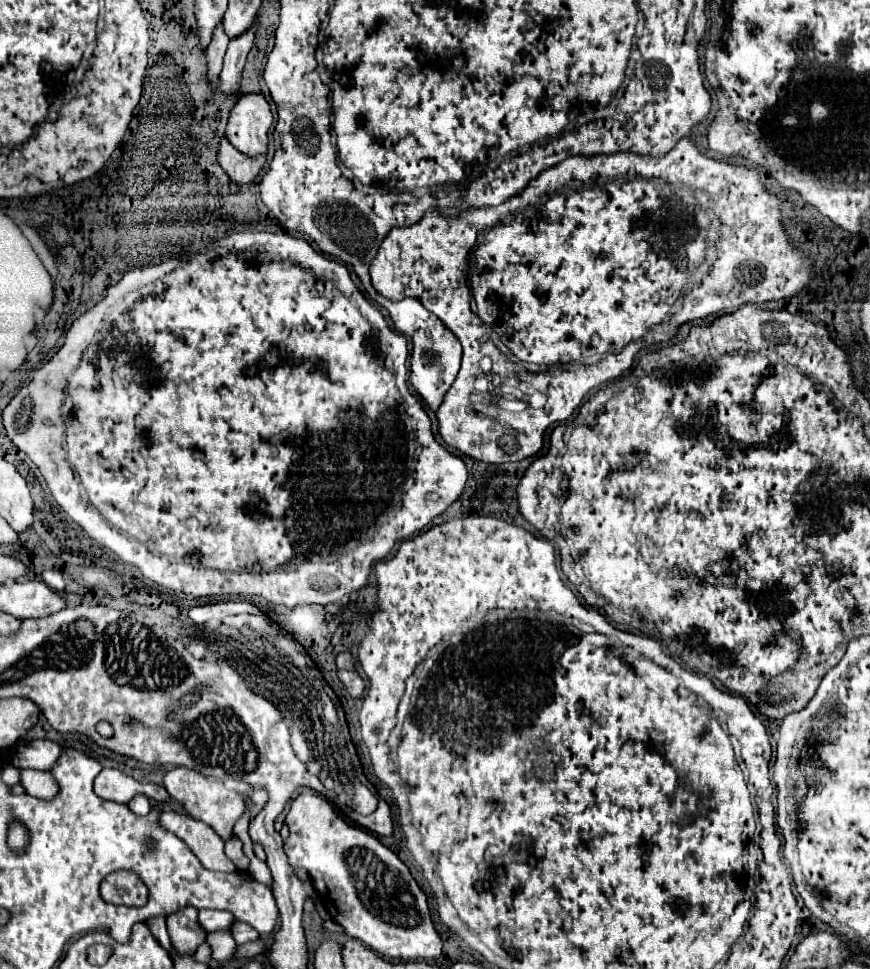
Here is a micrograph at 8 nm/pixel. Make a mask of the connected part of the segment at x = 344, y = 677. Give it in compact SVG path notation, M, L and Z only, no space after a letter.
M342 670L342 672L338 672L338 676L340 676L344 688L348 690L348 694L350 694L352 698L360 698L360 696L364 694L366 684L364 684L364 680L360 678L358 672L346 672L346 670Z

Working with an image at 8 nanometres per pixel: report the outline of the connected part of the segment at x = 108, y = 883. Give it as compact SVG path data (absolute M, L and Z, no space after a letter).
M116 870L102 880L100 896L112 904L144 906L148 902L148 890L138 874L132 870Z

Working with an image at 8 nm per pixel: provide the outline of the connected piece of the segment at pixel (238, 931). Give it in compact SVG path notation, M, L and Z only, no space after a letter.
M234 922L232 936L234 936L236 944L244 944L244 942L250 942L250 940L258 940L260 938L260 934L250 924L244 924L244 922Z

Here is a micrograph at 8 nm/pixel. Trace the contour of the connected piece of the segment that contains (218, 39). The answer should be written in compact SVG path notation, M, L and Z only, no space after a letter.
M222 22L214 28L212 34L212 42L208 46L208 78L212 80L212 84L218 84L218 72L222 70L222 58L228 46L228 38L226 32L222 30Z

